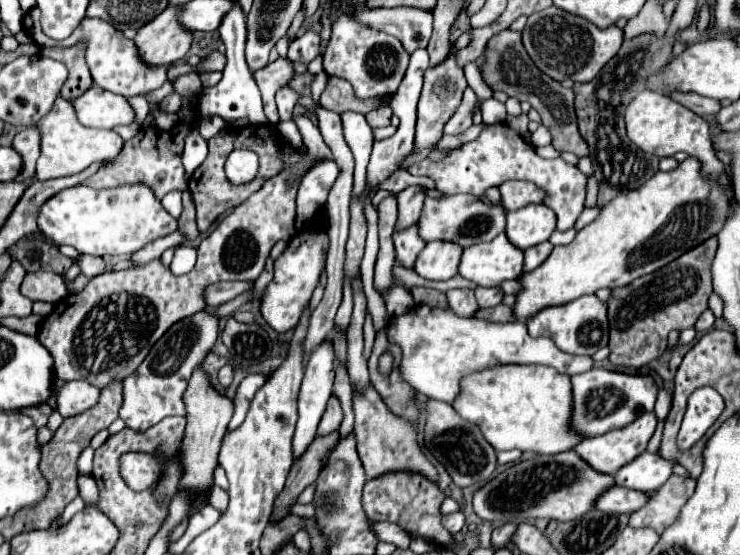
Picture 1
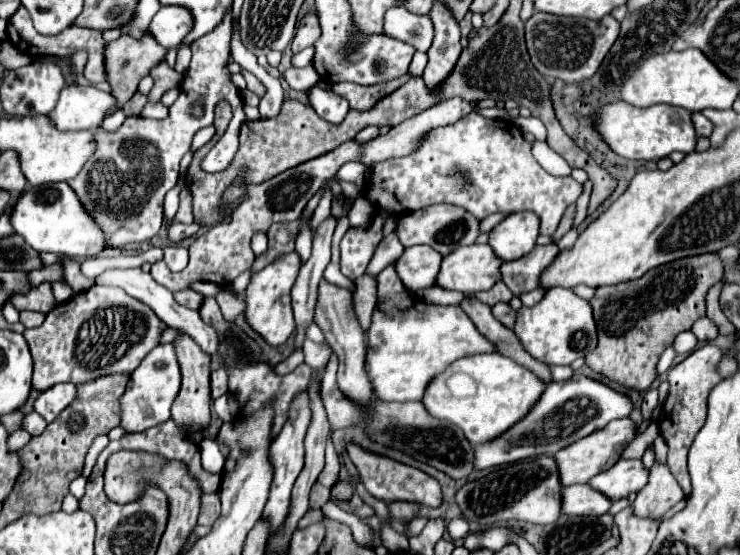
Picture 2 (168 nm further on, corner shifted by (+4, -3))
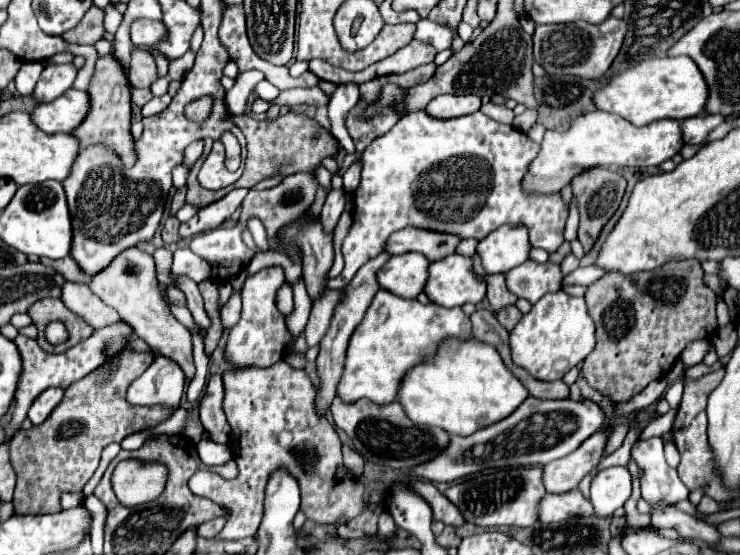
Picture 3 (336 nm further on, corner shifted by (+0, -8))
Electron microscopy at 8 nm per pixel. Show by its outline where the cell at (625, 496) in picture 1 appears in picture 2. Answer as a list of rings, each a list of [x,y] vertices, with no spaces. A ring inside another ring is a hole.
[[[574,484],[562,490],[562,512],[574,516],[598,516],[606,514],[612,500],[602,492],[594,490],[590,484]]]

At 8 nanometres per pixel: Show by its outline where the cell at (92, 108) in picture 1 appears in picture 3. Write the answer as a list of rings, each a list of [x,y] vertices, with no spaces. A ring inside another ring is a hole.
[[[68,89],[58,99],[36,105],[30,117],[34,119],[34,125],[40,127],[44,133],[72,133],[82,123],[88,109],[88,93]]]

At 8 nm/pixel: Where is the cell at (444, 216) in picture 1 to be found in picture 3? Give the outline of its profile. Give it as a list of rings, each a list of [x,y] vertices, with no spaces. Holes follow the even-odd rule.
[[[406,227],[406,229],[390,235],[390,239],[386,243],[386,253],[402,255],[408,251],[416,251],[416,253],[426,255],[426,259],[430,259],[430,261],[440,261],[440,259],[452,255],[458,243],[460,243],[460,239],[454,235]]]

